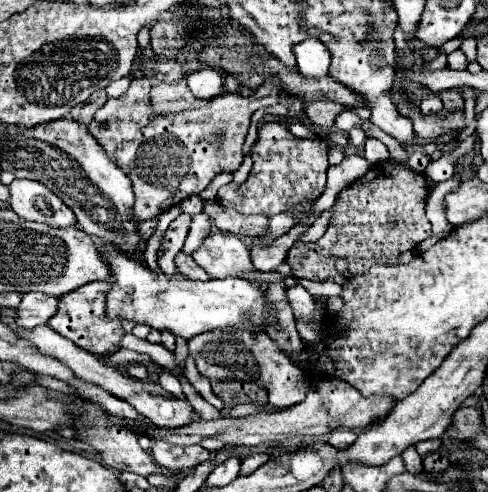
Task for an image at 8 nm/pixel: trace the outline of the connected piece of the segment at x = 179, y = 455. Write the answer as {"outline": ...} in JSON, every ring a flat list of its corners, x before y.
{"outline":[[151,439,151,452,153,460,159,466,167,468,173,476,183,474,189,468,195,468,197,464,201,464,201,462,205,462,209,458,209,452,205,448,201,448,199,444,179,446,157,439]]}

